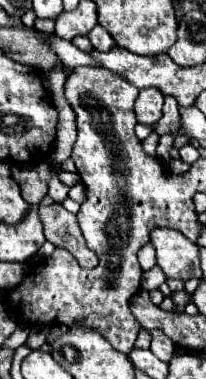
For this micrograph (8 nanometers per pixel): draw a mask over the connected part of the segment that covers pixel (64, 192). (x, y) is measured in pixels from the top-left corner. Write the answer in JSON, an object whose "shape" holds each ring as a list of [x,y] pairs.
{"shape":[[[52,173],[50,179],[48,179],[48,195],[50,195],[56,203],[62,203],[62,201],[68,197],[68,187],[60,181],[58,173]]]}

